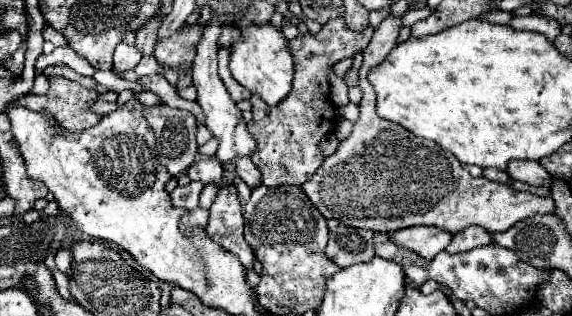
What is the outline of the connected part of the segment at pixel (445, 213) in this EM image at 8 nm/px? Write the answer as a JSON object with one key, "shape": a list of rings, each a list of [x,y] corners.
{"shape":[[[392,16],[374,30],[360,68],[358,86],[364,96],[358,102],[360,116],[354,122],[354,130],[340,142],[340,148],[332,156],[324,158],[318,172],[302,184],[312,204],[324,218],[336,218],[346,226],[382,232],[420,224],[438,226],[452,234],[474,224],[490,232],[506,232],[520,220],[536,214],[554,214],[554,200],[550,196],[540,198],[486,178],[474,178],[462,168],[454,154],[442,150],[436,142],[418,138],[410,130],[376,114],[376,92],[368,82],[368,74],[374,66],[382,64],[396,46],[398,32],[400,18]]]}

